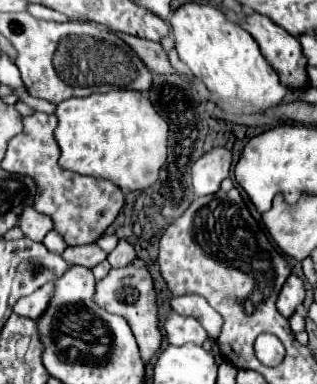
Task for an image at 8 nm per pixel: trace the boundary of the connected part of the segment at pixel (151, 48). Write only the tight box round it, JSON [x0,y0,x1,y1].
[119,34,179,74]

